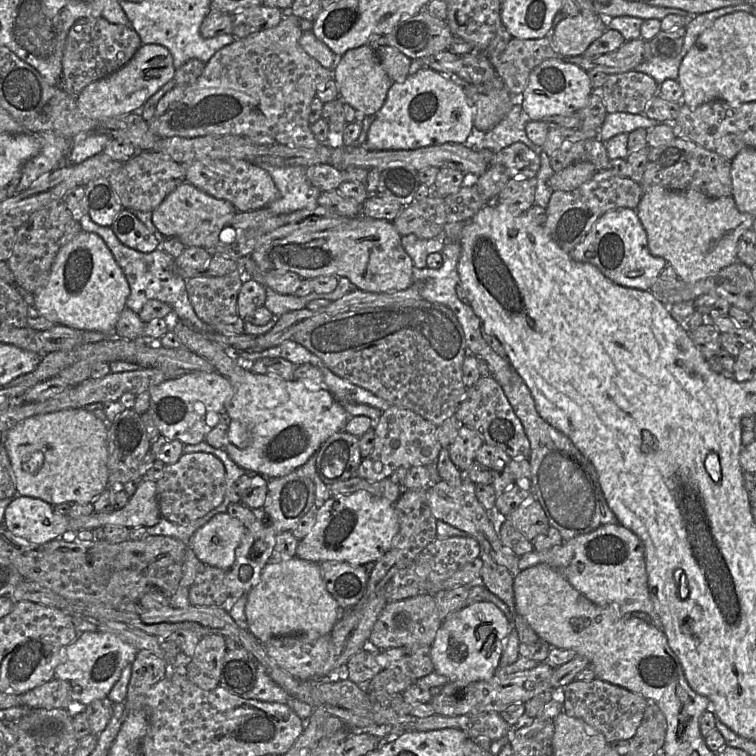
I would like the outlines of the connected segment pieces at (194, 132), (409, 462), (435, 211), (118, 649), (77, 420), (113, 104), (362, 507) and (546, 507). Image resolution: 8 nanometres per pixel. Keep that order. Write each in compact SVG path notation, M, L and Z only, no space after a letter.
M285 12L283 20L277 26L263 30L263 31L258 32L256 34L251 34L251 35L244 37L244 38L236 39L231 44L228 44L225 47L221 48L209 59L209 61L207 63L205 63L205 67L204 67L204 70L202 72L201 76L194 83L188 84L188 85L174 86L172 89L170 89L167 93L165 93L161 97L161 99L157 102L157 104L155 106L155 111L154 111L152 118L147 122L149 128L151 129L151 131L154 134L159 136L160 138L169 138L169 137L175 137L175 136L184 137L184 138L195 138L195 137L201 137L201 136L224 136L224 135L249 136L249 135L255 134L255 133L262 133L262 134L267 134L271 137L273 137L275 139L276 143L287 145L287 146L292 147L292 148L316 149L316 148L320 147L321 145L325 145L325 144L321 144L320 142L318 142L317 139L314 137L314 135L311 131L311 128L310 128L311 125L309 123L309 113L310 113L310 105L311 105L312 100L316 97L316 92L318 90L318 86L321 84L325 84L327 81L329 81L333 78L333 69L324 68L317 60L315 60L313 57L311 57L309 54L307 54L302 49L302 47L299 44L299 40L300 40L302 34L303 34L303 31L302 31L301 26L300 26L300 18L289 13L289 12Z
M390 406L382 412L379 420L373 423L373 429L375 432L374 448L371 454L362 459L354 476L370 481L381 481L389 478L399 467L410 469L412 466L428 466L438 459L442 446L436 437L437 426L411 410Z
M429 196L404 206L392 223L401 236L414 234L421 239L435 238L448 224L445 198Z
M85 631L68 645L54 671L54 678L69 683L71 700L84 705L108 696L113 685L119 680L122 670L130 665L138 650L115 634L107 631Z
M85 408L64 409L29 417L5 432L3 447L13 469L16 495L39 498L51 505L94 503L108 488L108 427Z
M142 44L126 65L86 86L76 97L77 108L82 115L92 119L135 112L173 78L174 72L173 58L167 48L157 44Z
M364 490L349 495L332 495L318 509L311 531L299 540L295 557L313 563L340 561L364 566L370 561L376 562L389 550L398 530L395 506L387 499Z
M507 357L485 361L492 369L492 376L502 387L530 441L531 494L541 504L549 525L560 532L564 541L568 541L579 535L590 533L602 525L619 523L606 502L593 464L579 451L569 437L555 429L540 416L529 388Z

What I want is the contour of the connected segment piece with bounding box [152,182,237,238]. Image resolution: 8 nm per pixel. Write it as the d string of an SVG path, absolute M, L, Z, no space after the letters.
M184 182L169 193L152 211L152 221L163 237L179 237L182 234L191 233L201 222L235 212L237 211L230 202L214 198L197 187Z

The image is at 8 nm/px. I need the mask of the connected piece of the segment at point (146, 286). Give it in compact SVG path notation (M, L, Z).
M85 214L79 222L83 231L96 233L105 241L116 262L123 270L130 286L126 308L139 313L148 300L156 299L169 304L177 318L192 329L199 332L213 331L213 328L203 322L195 313L188 296L186 281L175 271L175 259L170 254L160 248L150 253L142 253L129 248L119 241L111 227L96 224L88 214Z

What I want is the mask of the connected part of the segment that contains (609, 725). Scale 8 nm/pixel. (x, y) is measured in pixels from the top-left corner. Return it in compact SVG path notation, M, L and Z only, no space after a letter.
M598 678L572 681L560 691L560 701L568 716L581 719L595 728L609 744L618 740L630 740L635 735L647 704L642 696Z

